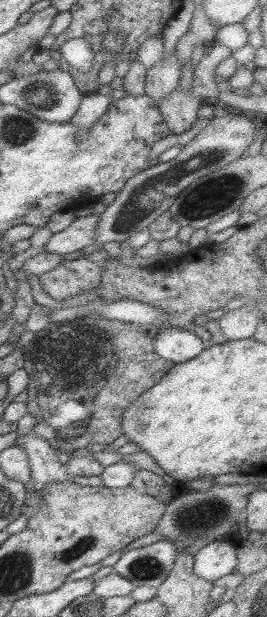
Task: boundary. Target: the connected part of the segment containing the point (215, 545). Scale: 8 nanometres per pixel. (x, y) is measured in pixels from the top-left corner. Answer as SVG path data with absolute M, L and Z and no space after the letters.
M231 540L208 543L194 553L194 572L211 583L234 572L238 564L237 549Z

